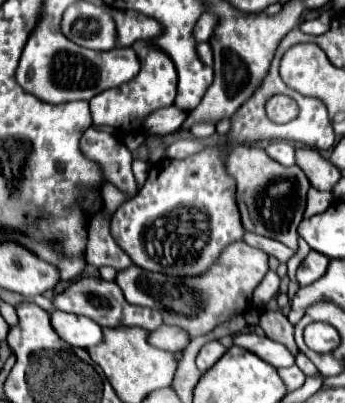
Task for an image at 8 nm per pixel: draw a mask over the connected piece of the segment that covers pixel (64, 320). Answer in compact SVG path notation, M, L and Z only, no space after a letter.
M53 311L50 313L51 325L57 331L57 335L63 337L63 341L89 349L93 345L103 343L103 329L99 323L95 323L89 317L73 315L65 311Z

